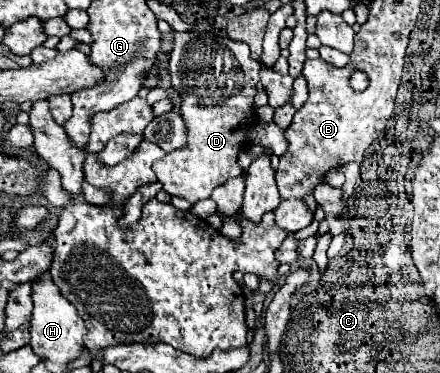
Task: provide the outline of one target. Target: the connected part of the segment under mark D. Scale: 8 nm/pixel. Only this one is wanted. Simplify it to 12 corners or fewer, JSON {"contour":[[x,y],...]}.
{"contour":[[174,32],[186,148],[152,168],[196,204],[240,176],[260,62]]}

